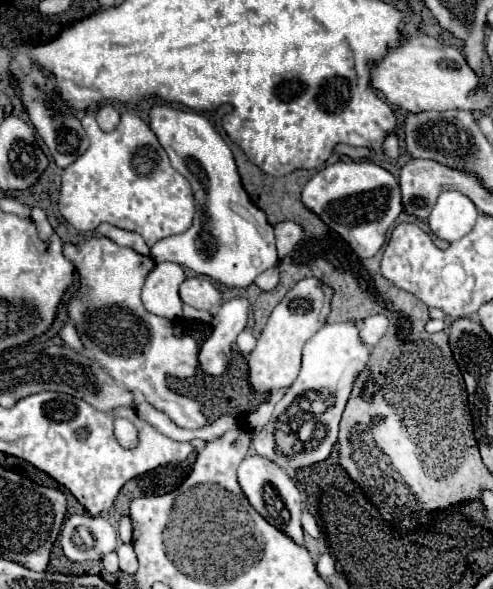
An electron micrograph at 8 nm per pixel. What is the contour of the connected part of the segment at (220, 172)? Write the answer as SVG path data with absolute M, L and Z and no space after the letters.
M153 104L149 110L149 126L165 148L171 166L191 182L197 208L193 226L187 232L163 238L151 246L153 260L177 262L227 288L247 288L261 272L273 268L279 256L275 250L273 226L241 188L241 178L229 146L199 112Z

